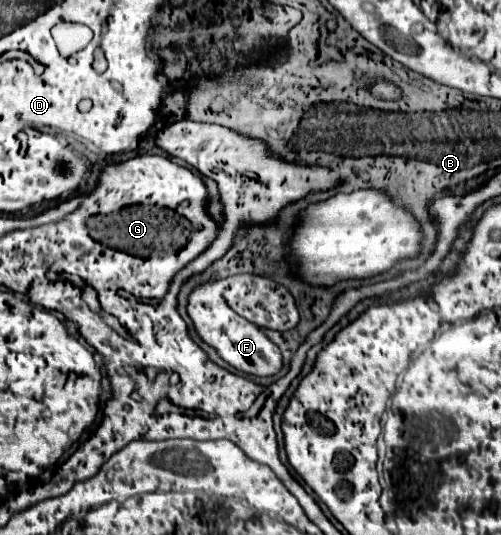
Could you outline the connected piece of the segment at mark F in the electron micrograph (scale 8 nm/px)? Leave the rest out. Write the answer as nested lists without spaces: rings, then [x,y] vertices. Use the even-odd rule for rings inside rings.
[[[210,280],[200,286],[196,286],[188,296],[186,312],[192,318],[192,324],[196,328],[196,334],[212,346],[224,362],[234,366],[236,370],[252,376],[274,376],[282,370],[282,354],[280,348],[264,334],[262,328],[256,324],[250,324],[246,318],[238,316],[222,296],[222,280]]]

